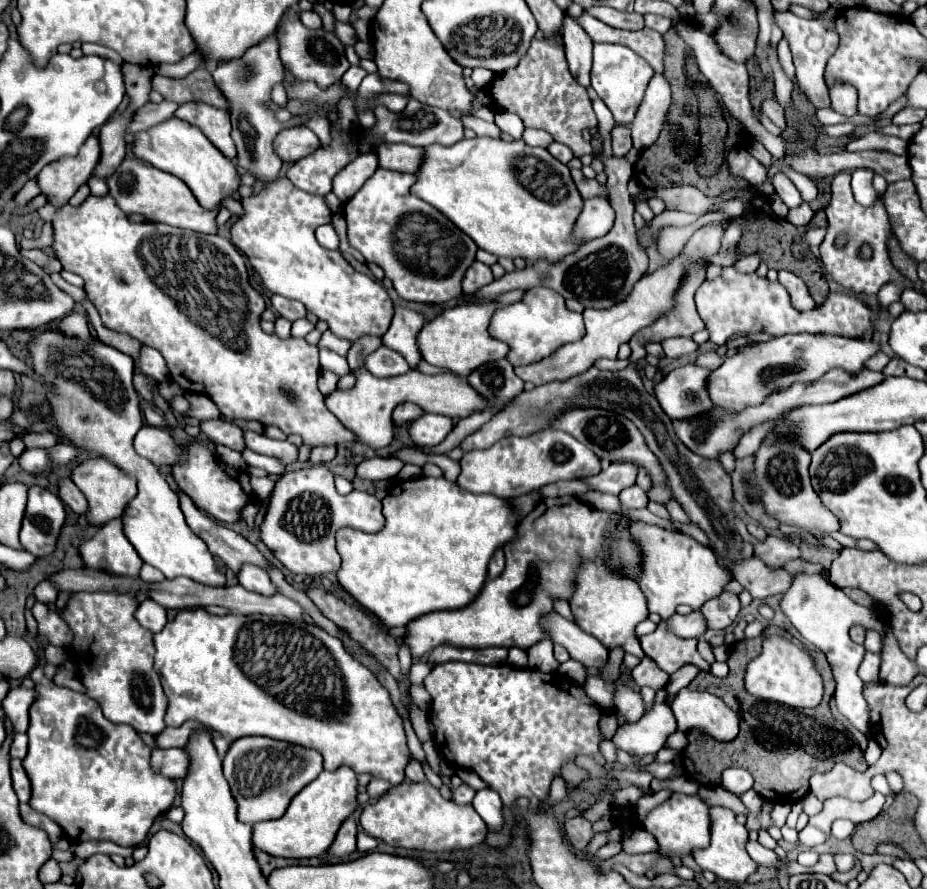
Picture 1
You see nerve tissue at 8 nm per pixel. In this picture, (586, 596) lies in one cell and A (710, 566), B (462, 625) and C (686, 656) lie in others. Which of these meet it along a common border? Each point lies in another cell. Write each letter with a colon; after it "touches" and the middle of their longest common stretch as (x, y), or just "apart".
A: touches (644, 595)
B: touches (606, 565)
C: touches (641, 647)

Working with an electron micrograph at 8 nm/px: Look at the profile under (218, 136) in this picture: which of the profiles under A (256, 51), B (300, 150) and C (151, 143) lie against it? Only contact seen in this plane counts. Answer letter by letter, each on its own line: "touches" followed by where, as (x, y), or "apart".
A: touches (231, 133)
B: apart
C: touches (204, 135)

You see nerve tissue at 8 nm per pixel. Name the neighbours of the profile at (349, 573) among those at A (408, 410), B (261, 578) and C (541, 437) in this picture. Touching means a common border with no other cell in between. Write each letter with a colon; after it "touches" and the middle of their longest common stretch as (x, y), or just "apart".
A: apart
B: apart
C: touches (480, 493)

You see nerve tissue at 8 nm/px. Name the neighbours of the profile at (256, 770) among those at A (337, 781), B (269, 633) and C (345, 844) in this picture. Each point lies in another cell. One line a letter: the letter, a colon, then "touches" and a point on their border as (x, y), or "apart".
A: touches (290, 801)
B: touches (286, 741)
C: apart

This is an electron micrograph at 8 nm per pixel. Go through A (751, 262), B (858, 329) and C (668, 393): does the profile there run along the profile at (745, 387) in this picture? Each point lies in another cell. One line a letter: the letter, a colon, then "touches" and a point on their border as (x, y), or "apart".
A: apart
B: touches (819, 332)
C: touches (707, 389)

